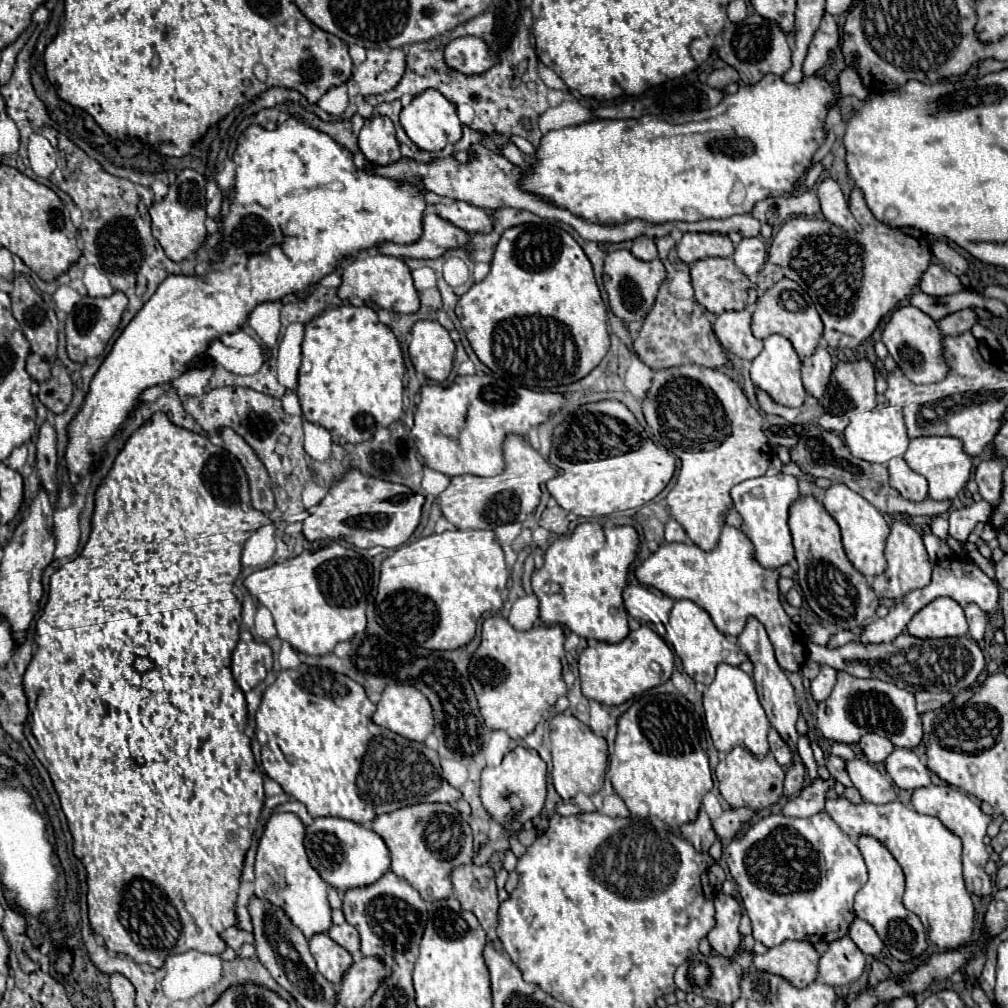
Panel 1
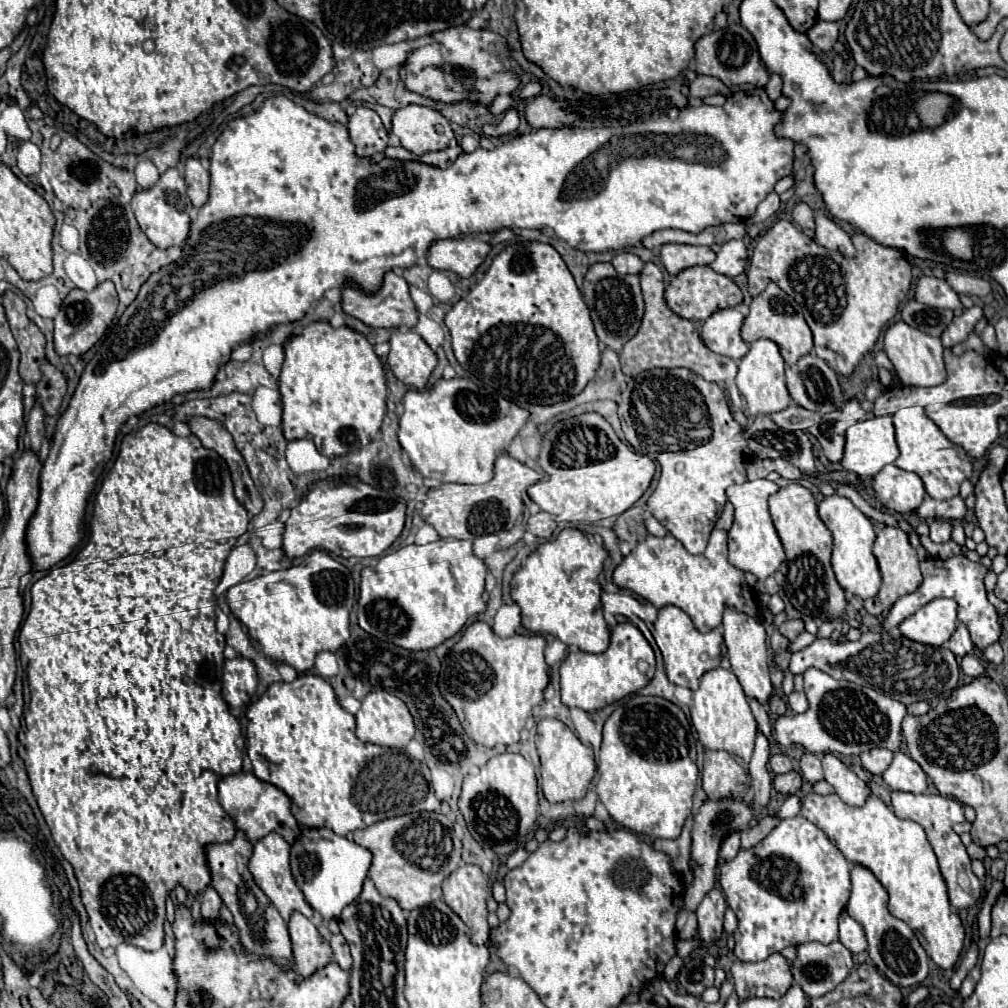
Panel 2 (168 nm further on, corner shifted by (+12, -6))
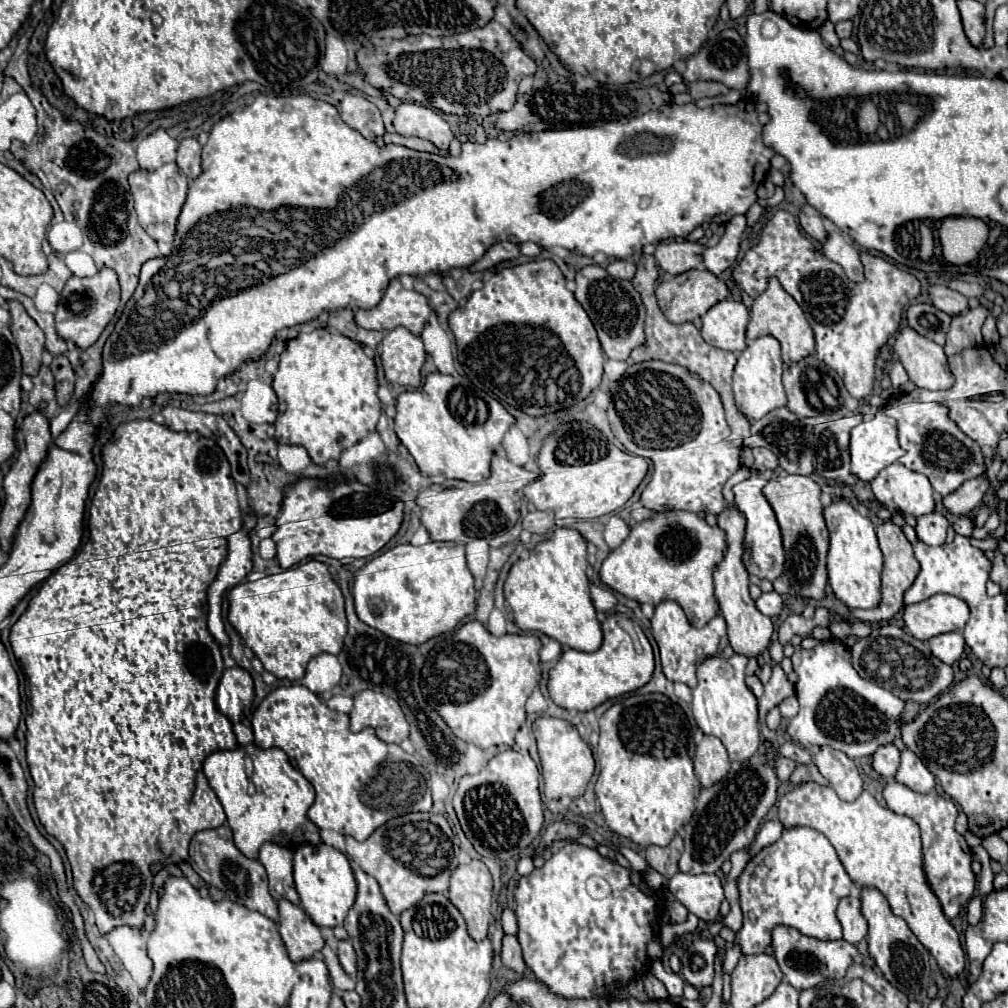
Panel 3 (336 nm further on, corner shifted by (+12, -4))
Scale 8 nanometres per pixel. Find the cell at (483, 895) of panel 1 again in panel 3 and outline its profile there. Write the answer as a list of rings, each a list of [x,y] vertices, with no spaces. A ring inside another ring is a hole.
[[[476,859],[456,867],[450,877],[448,899],[466,919],[470,937],[474,941],[486,939],[492,915],[492,877],[488,867]]]

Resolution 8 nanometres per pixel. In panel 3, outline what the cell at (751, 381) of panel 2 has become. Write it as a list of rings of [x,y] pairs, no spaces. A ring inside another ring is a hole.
[[[758,337],[748,343],[740,353],[734,367],[734,399],[738,409],[752,421],[762,419],[772,409],[786,405],[786,393],[782,387],[782,357],[780,343],[774,337]]]

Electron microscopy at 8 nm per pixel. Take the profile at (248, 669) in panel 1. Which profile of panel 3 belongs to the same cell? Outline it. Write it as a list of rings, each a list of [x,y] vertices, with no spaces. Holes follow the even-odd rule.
[[[230,667],[224,671],[220,685],[216,689],[216,707],[232,723],[240,721],[250,713],[254,701],[254,681],[250,673],[242,667]]]

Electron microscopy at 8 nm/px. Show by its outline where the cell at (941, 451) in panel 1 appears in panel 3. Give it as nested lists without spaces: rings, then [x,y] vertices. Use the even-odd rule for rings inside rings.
[[[910,401],[888,407],[886,415],[898,421],[898,441],[900,447],[906,451],[906,455],[900,457],[900,463],[916,473],[926,475],[934,491],[942,497],[956,491],[964,481],[984,473],[986,465],[980,447],[948,419],[948,409],[944,405]]]

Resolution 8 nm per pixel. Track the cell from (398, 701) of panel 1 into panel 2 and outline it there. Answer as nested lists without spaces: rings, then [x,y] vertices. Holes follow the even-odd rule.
[[[386,691],[368,693],[356,713],[358,739],[386,747],[406,747],[414,737],[412,715],[404,701]]]

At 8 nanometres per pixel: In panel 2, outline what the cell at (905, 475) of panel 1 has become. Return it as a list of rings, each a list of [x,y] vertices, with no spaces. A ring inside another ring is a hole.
[[[888,465],[884,467],[884,471],[880,471],[880,475],[874,477],[874,493],[884,507],[906,515],[920,507],[926,489],[916,473],[904,471],[896,465]]]

